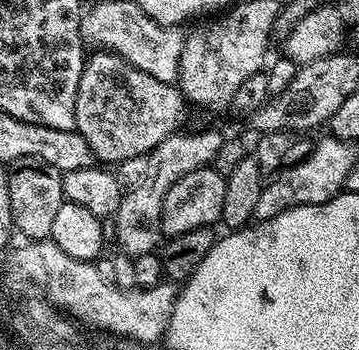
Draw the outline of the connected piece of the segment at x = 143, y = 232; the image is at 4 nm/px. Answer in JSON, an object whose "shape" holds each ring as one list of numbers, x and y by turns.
{"shape":[[201,134,198,138,181,137,174,136,168,142,153,149,151,155,155,163,153,177,147,179,143,184,132,187,121,199,115,220,118,228,115,242,117,246,121,245,120,253,128,254,132,259,144,254,152,254,158,249,163,238,161,209,171,184,175,184,175,180,179,180,187,172,197,170,201,166,209,166,213,157,219,152,223,141,222,135,217,134]]}

